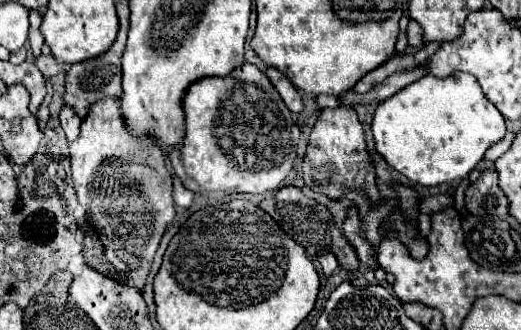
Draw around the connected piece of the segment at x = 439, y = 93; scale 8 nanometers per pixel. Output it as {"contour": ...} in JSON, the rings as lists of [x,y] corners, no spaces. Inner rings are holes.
{"contour":[[[457,71],[447,79],[425,75],[381,101],[371,129],[377,151],[393,169],[419,185],[431,187],[467,177],[485,151],[505,137],[505,119],[483,95],[477,79]]]}

